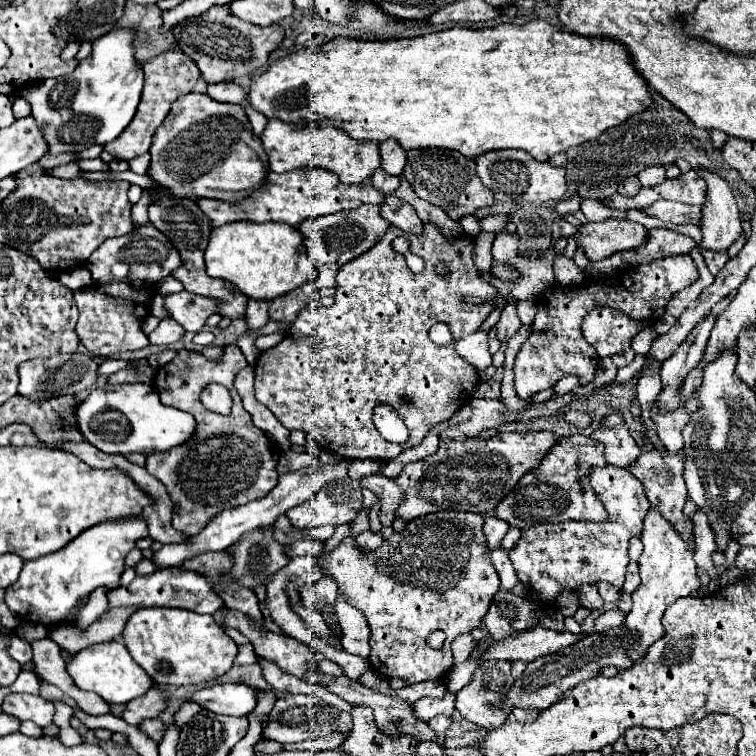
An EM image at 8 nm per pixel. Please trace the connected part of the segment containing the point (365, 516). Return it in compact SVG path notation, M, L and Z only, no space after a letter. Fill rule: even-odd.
M361 508L359 510L357 518L349 524L349 534L347 536L355 538L355 536L359 536L365 530L369 530L369 508Z

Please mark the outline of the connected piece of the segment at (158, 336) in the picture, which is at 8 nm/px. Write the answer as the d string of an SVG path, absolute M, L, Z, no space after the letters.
M165 318L149 334L149 342L153 346L173 346L173 344L177 344L183 338L183 334L185 334L185 330L181 328L181 324L177 324L177 320Z

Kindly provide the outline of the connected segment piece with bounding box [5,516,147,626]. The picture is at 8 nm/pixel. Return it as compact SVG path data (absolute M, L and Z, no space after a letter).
M127 516L119 520L107 520L95 524L73 538L65 548L53 552L53 556L43 556L41 560L25 562L19 580L5 590L5 602L9 610L17 612L27 622L51 626L67 620L79 598L89 596L95 588L107 586L117 588L119 576L123 574L123 560L129 550L135 548L135 540L147 536L147 524L143 516Z

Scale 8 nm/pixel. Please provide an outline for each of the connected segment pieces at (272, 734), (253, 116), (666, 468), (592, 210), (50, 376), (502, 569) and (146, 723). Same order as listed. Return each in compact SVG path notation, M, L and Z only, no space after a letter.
M291 694L287 698L279 698L269 714L267 724L263 726L263 738L275 740L281 744L291 744L291 742L303 742L309 738L317 738L321 734L331 734L335 730L349 732L351 730L351 714L347 712L323 712L317 710L317 698L309 694Z
M243 102L243 108L245 108L245 112L247 112L249 120L251 120L251 126L253 126L255 136L261 136L263 128L265 128L265 124L267 124L267 118L265 118L261 112L257 112L249 102Z
M653 448L653 450L647 450L643 452L631 466L629 466L629 472L645 486L647 490L647 496L649 496L649 502L653 506L657 506L663 516L667 520L671 520L677 528L677 532L683 532L685 540L693 540L693 534L691 534L691 524L689 524L689 518L683 514L683 506L687 502L687 488L685 488L685 480L683 480L683 468L685 468L685 450L679 450L679 452L661 452L659 448Z
M582 198L580 210L588 222L600 222L608 218L626 219L626 211L609 209L601 202L594 199Z
M89 352L69 354L67 360L63 360L63 356L27 360L19 368L19 394L31 396L33 400L41 400L45 396L57 396L57 394L79 394L93 386L93 382L99 378L97 370L99 364L93 360Z
M505 548L493 550L491 560L493 560L493 566L495 566L499 578L501 578L501 588L511 590L517 584L517 574L515 574L515 568L511 566L511 560L507 558L507 550Z
M145 718L141 724L139 724L139 730L145 732L157 746L161 744L163 740L163 734L165 734L165 726L159 718Z

